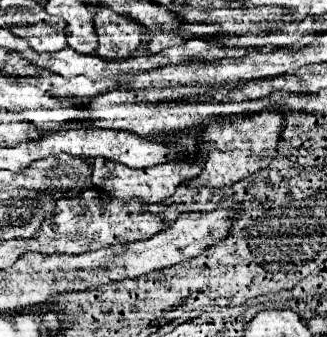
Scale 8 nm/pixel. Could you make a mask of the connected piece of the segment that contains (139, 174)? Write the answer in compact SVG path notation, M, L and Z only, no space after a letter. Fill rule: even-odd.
M106 161L106 167L110 169L112 177L104 179L104 185L102 189L124 201L124 199L134 199L138 197L140 201L144 203L162 203L166 201L180 183L188 181L188 179L194 179L201 173L204 165L201 164L201 168L196 169L196 165L188 163L188 161L170 161L170 163L162 163L162 165L154 165L154 167L148 167L148 169L130 169L130 167L124 167L122 163L116 163L116 161Z

